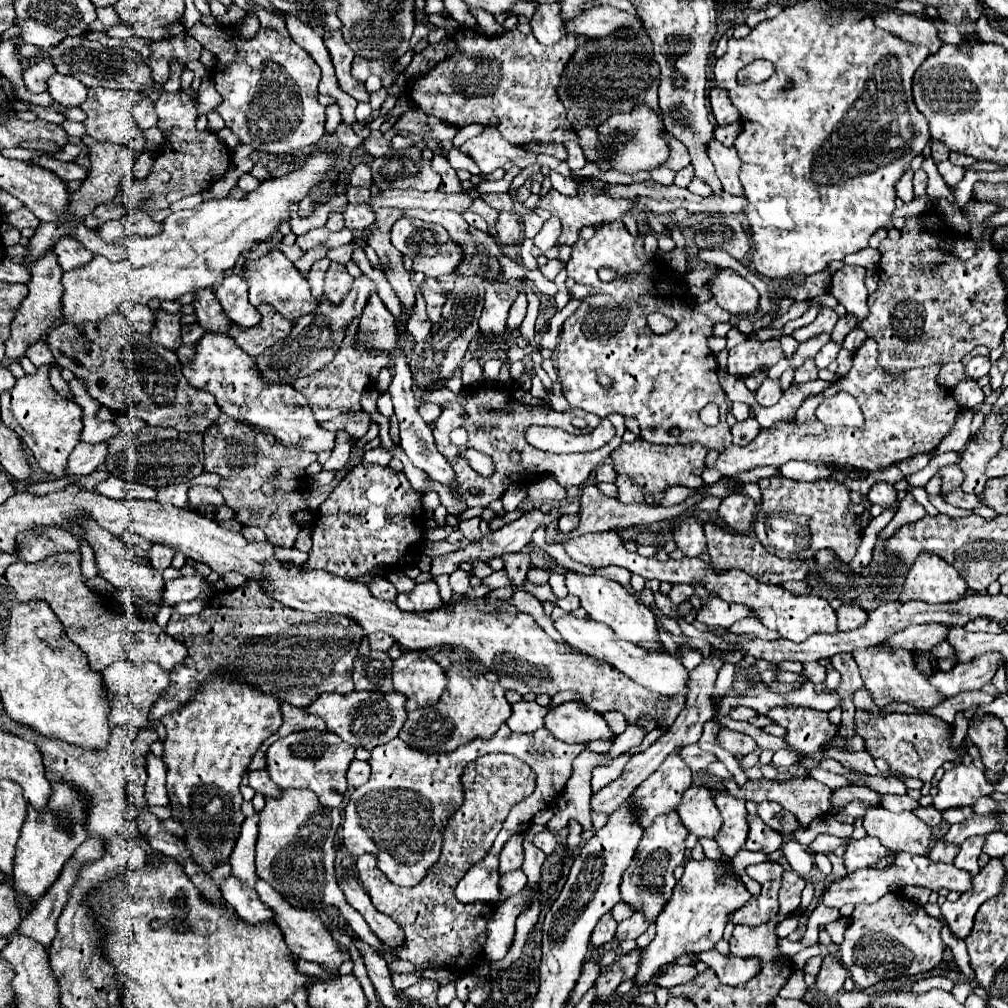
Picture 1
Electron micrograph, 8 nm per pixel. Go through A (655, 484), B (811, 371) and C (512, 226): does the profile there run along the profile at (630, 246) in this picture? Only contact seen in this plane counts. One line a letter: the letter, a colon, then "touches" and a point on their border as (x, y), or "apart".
A: touches (674, 444)
B: apart
C: apart

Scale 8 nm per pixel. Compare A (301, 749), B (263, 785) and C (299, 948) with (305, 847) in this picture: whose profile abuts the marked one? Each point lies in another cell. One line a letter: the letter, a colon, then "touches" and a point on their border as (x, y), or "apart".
A: touches (313, 796)
B: touches (275, 798)
C: touches (284, 898)

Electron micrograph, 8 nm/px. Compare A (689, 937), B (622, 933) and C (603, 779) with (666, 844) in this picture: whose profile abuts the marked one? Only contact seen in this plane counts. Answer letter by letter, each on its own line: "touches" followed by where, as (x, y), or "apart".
A: touches (661, 911)
B: touches (642, 916)
C: apart

